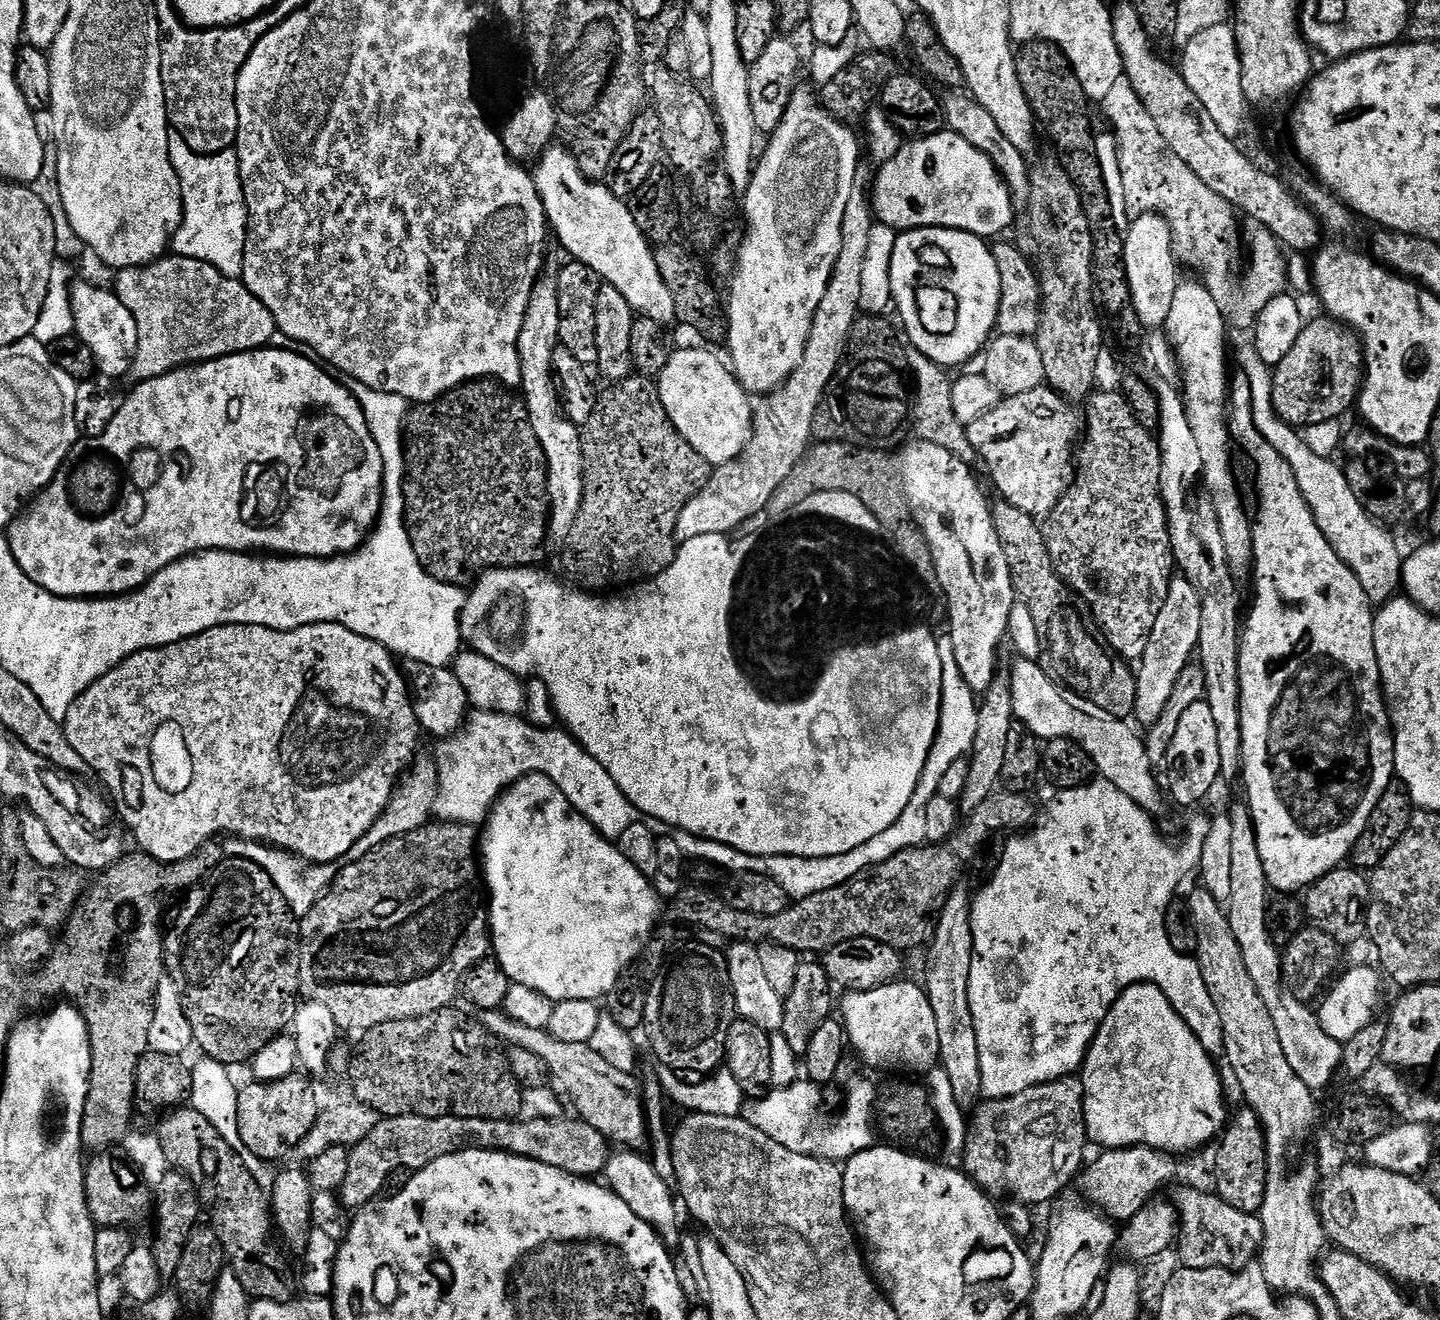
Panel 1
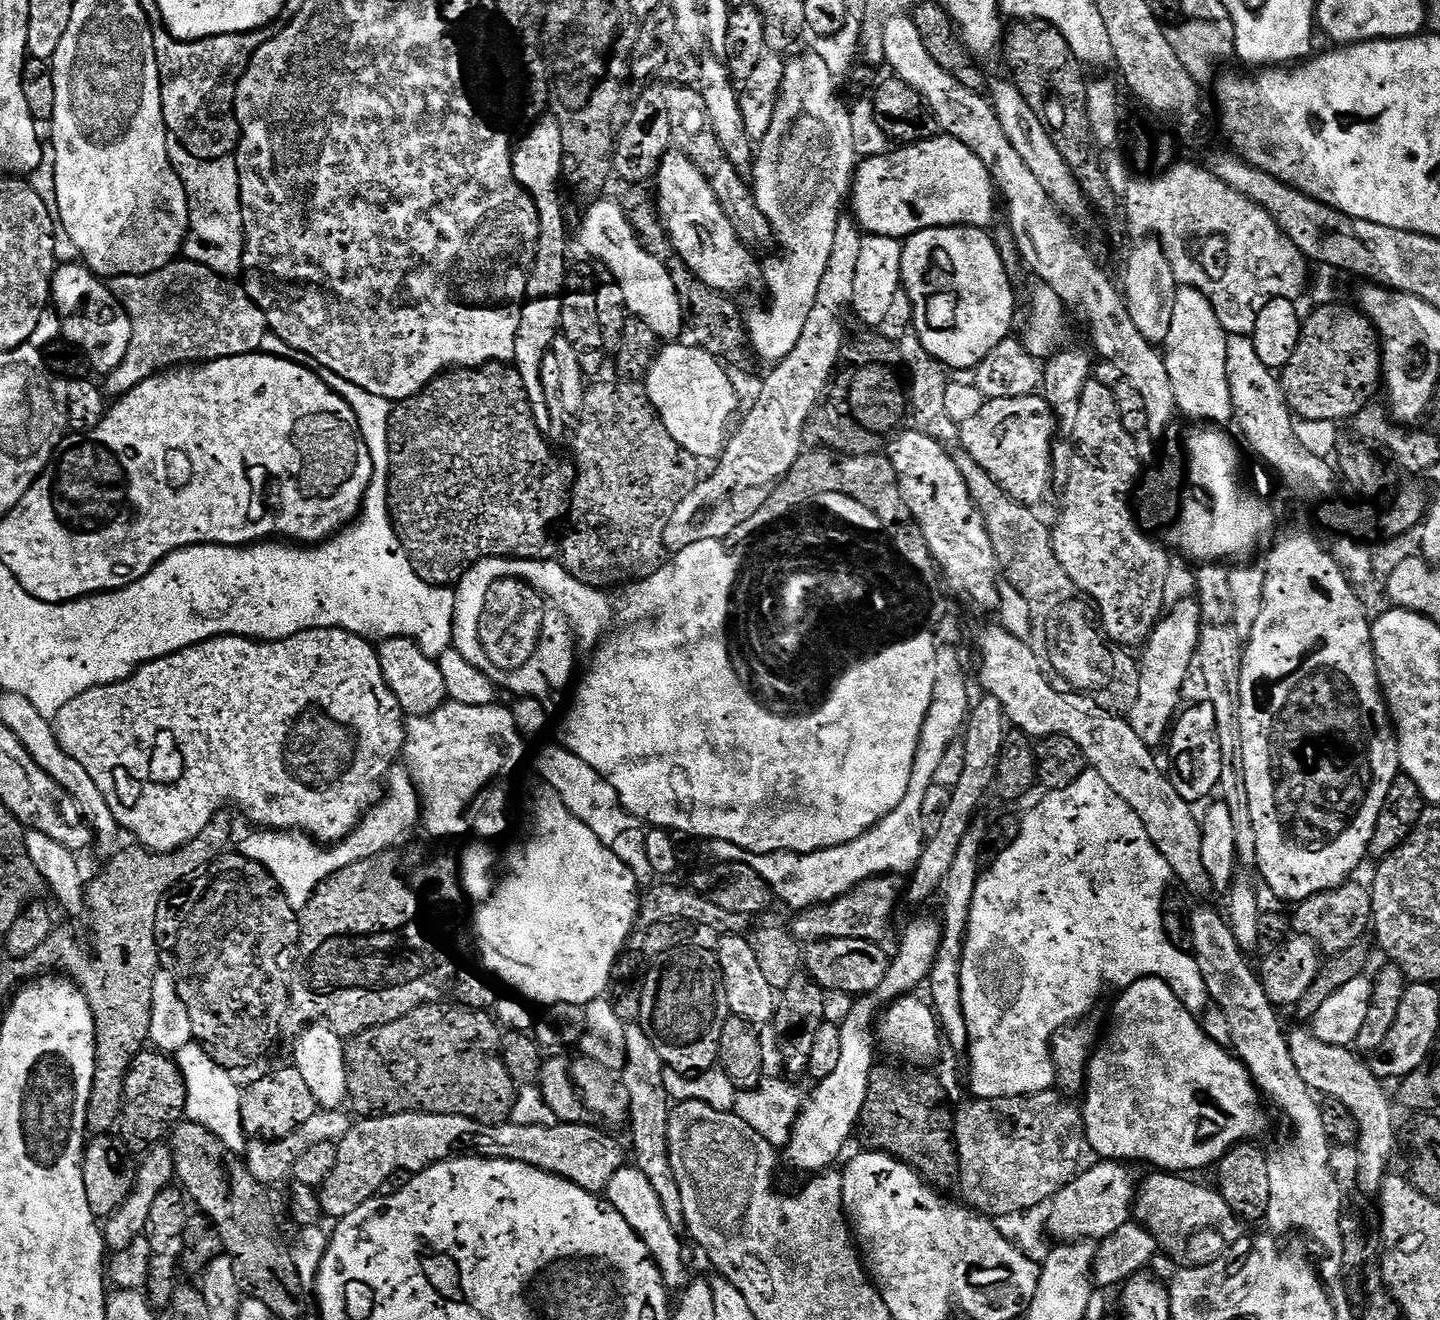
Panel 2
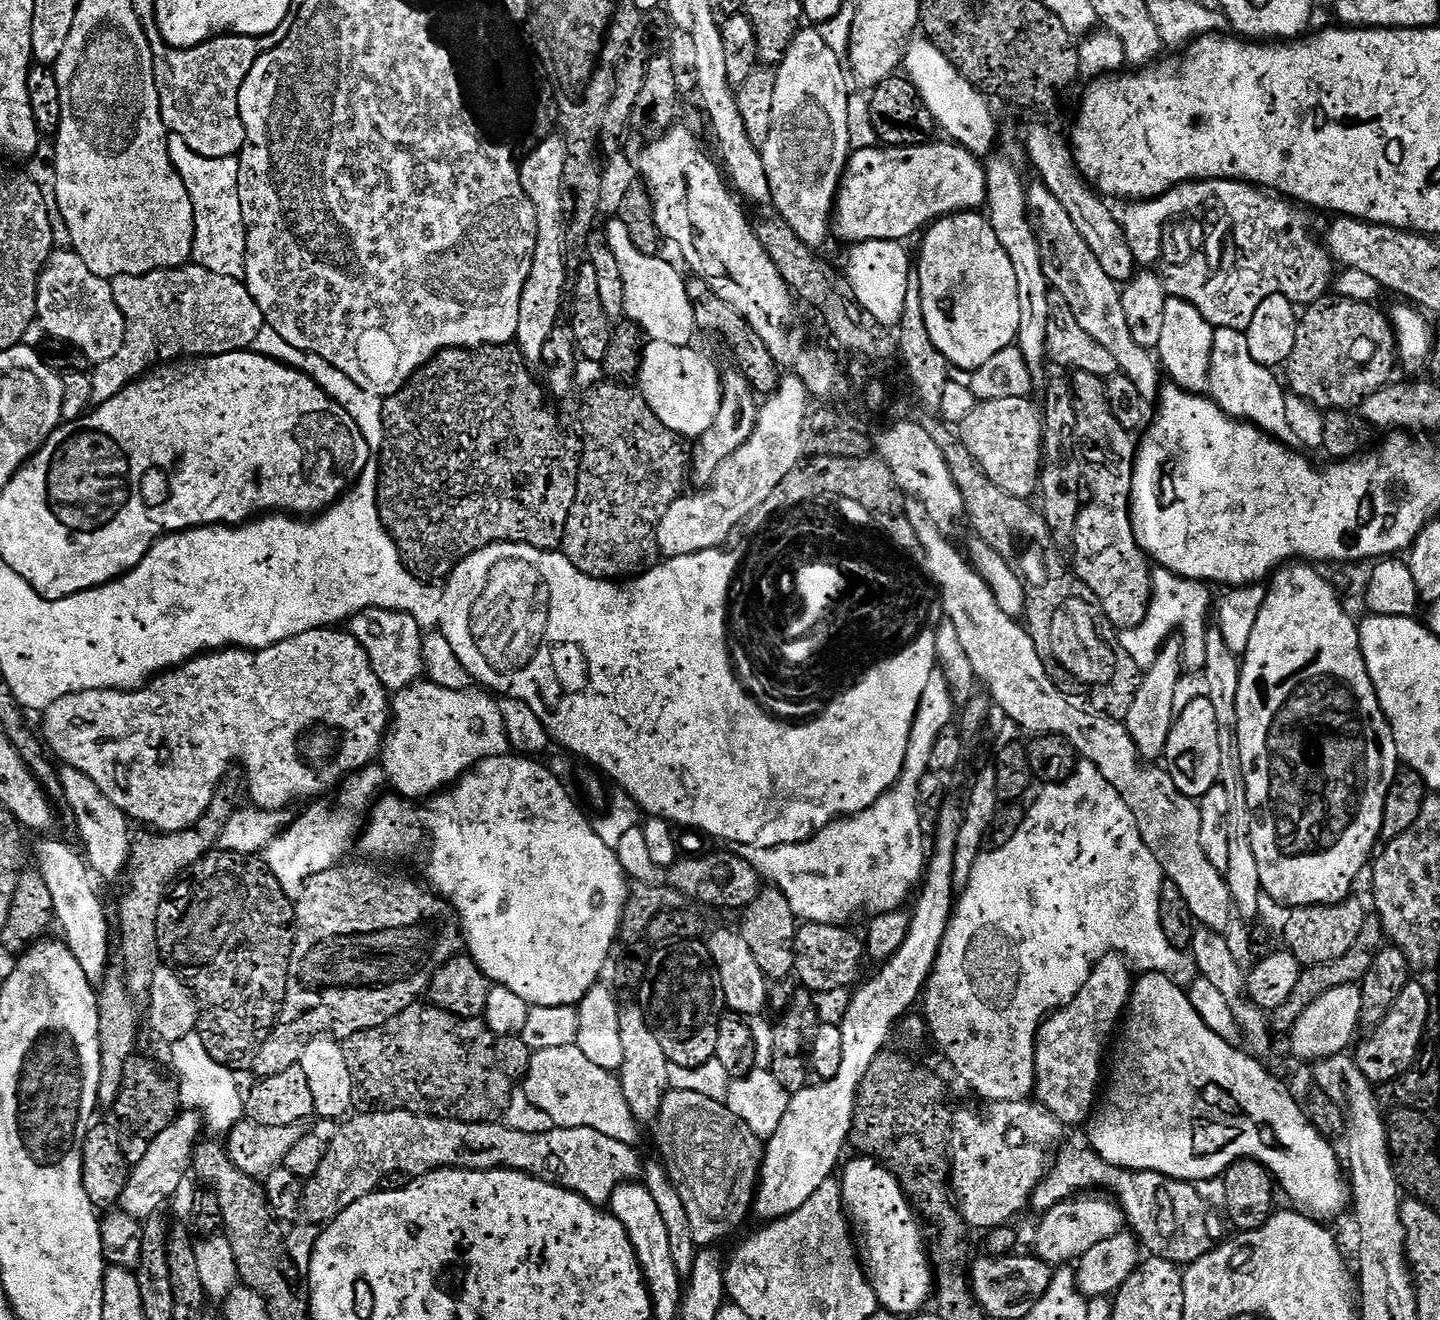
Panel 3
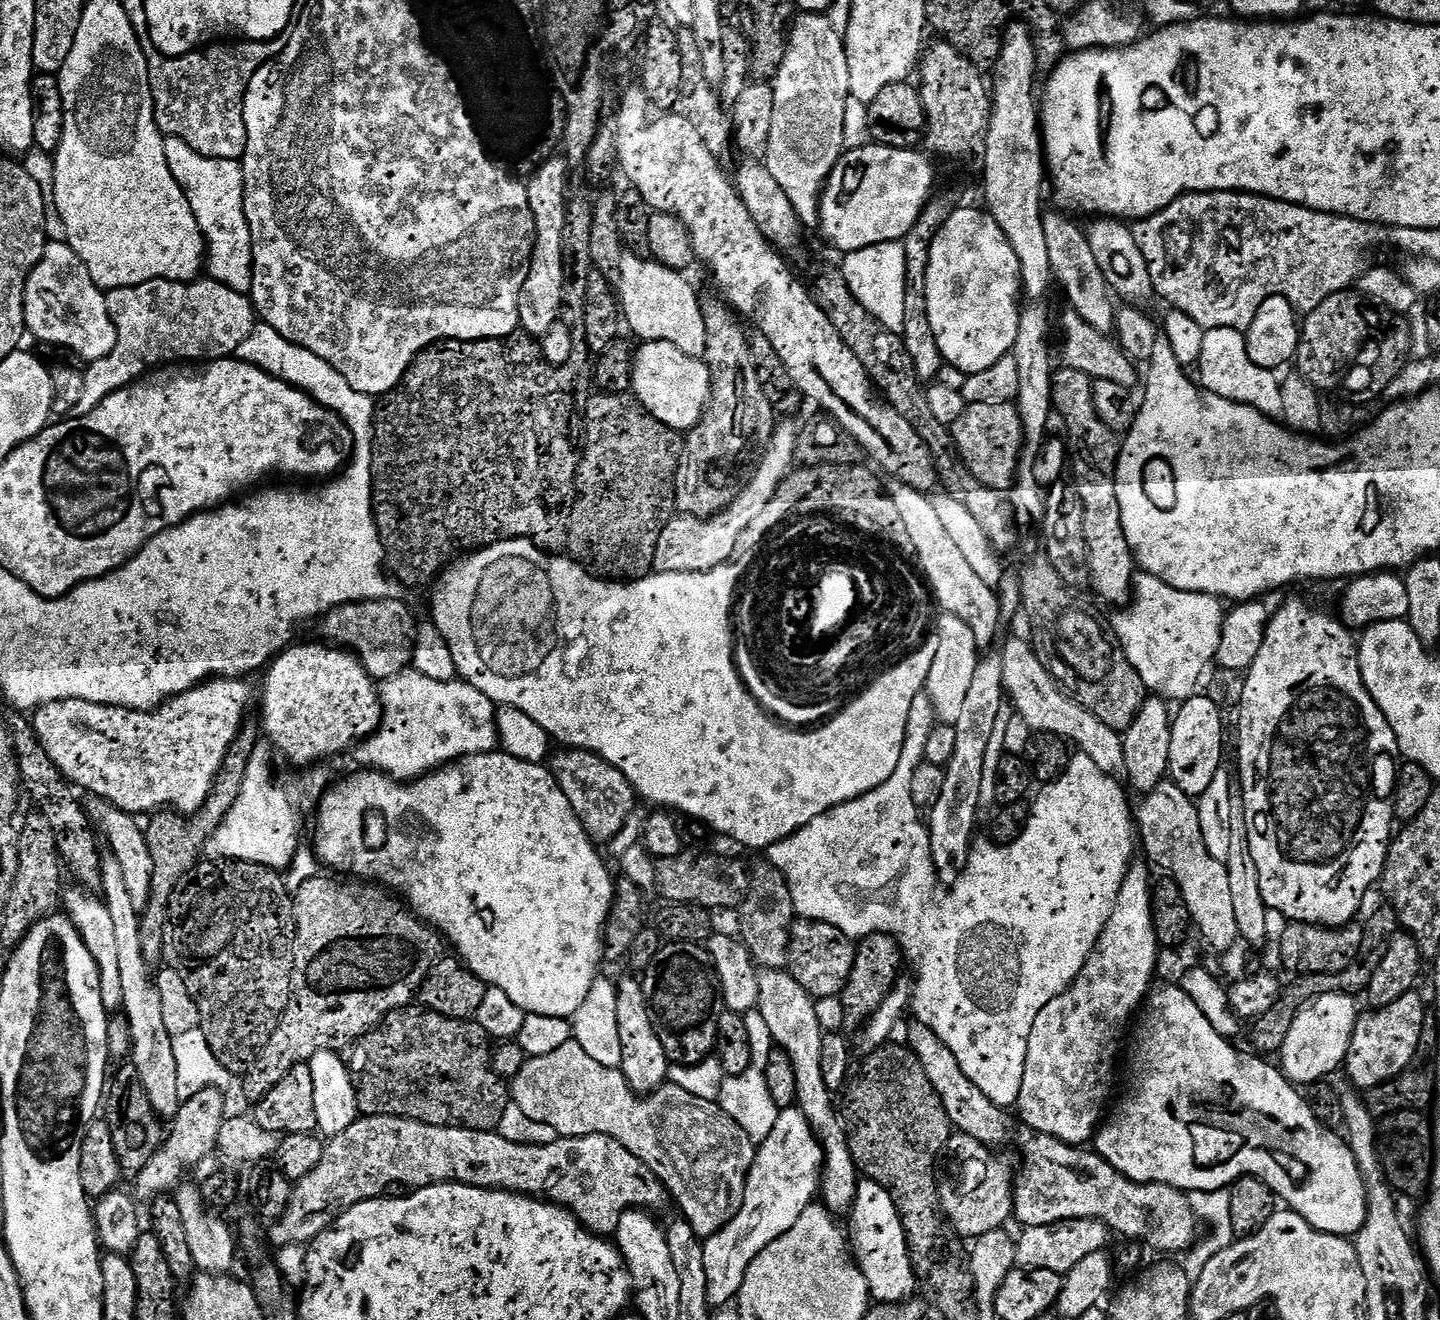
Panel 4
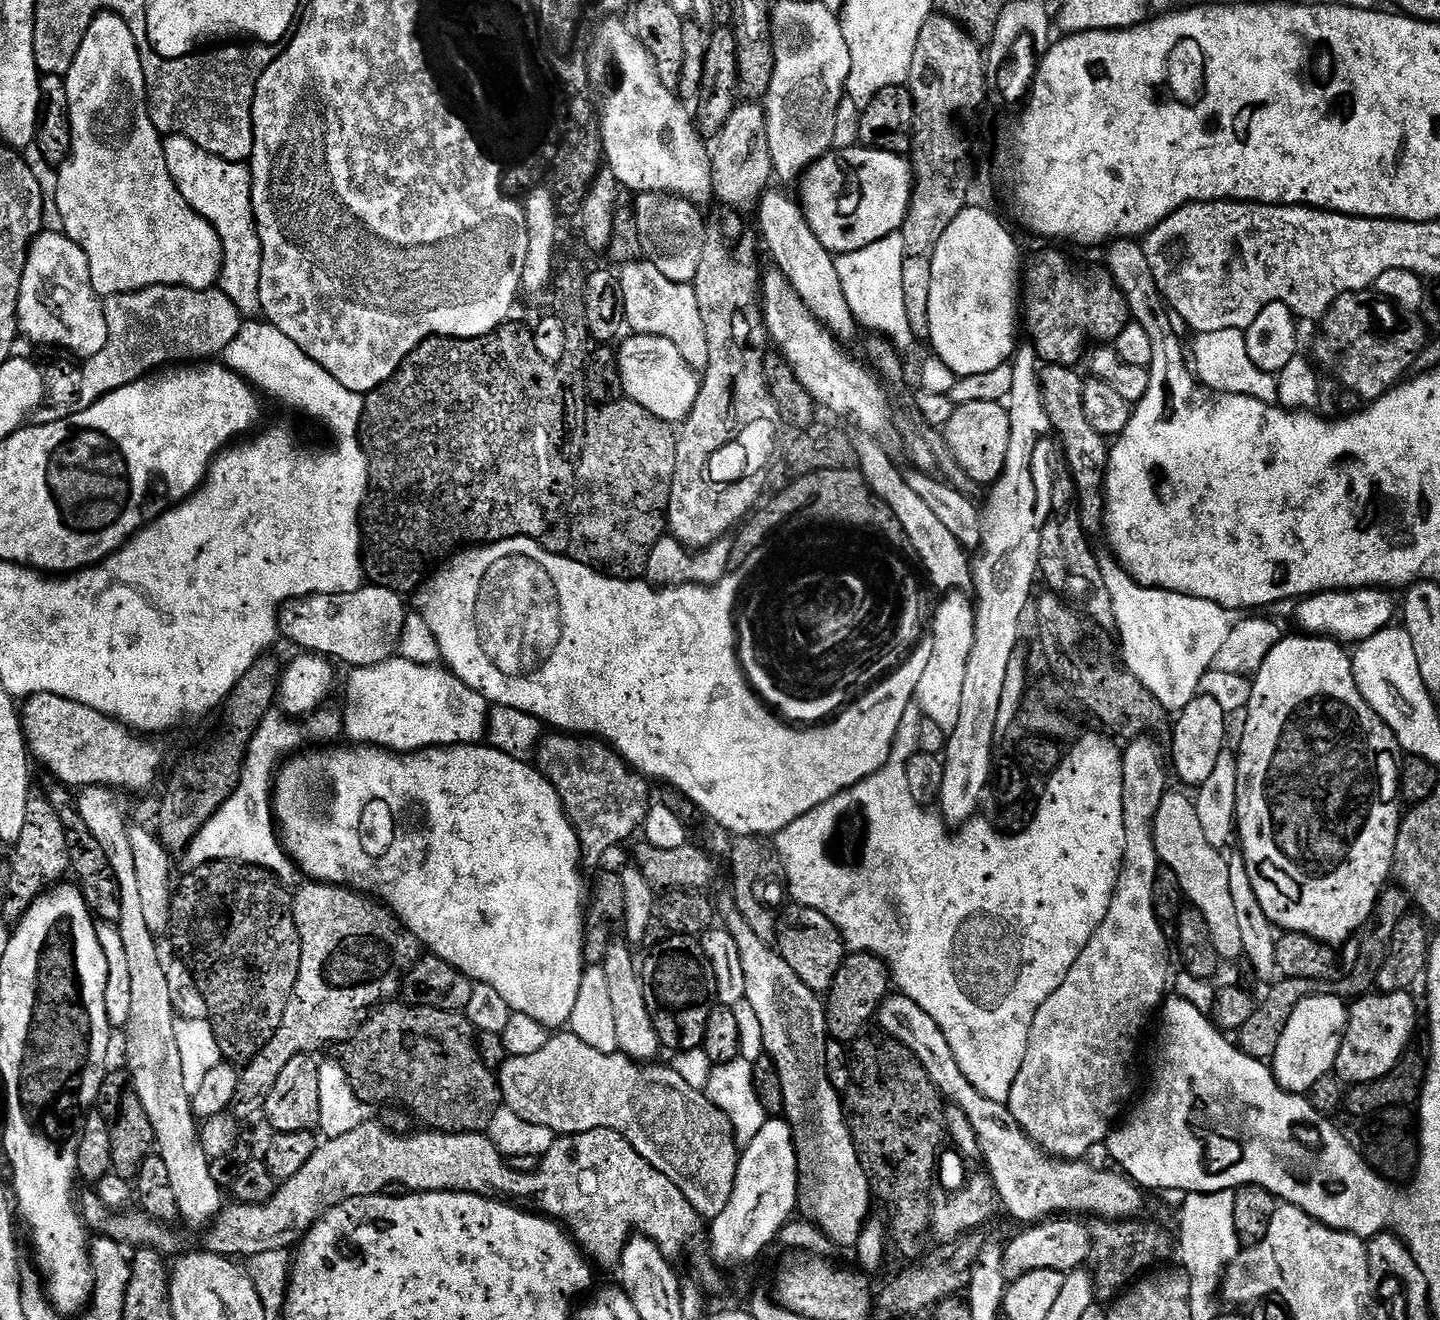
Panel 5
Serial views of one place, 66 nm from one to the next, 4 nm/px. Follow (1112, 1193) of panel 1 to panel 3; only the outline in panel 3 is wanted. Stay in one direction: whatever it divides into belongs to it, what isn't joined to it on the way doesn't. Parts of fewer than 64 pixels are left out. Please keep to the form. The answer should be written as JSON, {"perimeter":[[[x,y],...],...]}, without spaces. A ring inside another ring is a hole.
{"perimeter":[[[1081,1194],[1065,1200],[1063,1204],[1043,1213],[1039,1220],[1035,1225],[1034,1252],[1053,1266],[1068,1266],[1080,1260],[1086,1250],[1091,1250],[1097,1242],[1106,1242],[1106,1238],[1114,1238],[1114,1234],[1123,1231],[1126,1224],[1120,1205],[1104,1194]]]}

